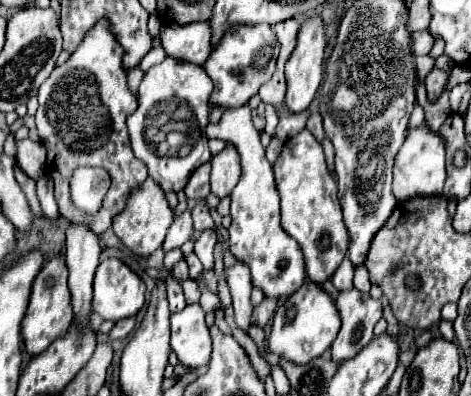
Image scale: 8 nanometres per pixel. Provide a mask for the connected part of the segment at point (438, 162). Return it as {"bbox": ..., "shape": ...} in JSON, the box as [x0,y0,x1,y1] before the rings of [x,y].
{"bbox":[392,124,446,202],"shape":[[[426,124],[418,126],[418,130],[410,130],[406,136],[406,142],[402,144],[400,152],[394,160],[394,184],[392,192],[398,202],[414,198],[414,196],[430,196],[430,194],[442,194],[442,186],[446,182],[446,164],[444,164],[446,144],[438,134],[430,134],[426,130]]]}

